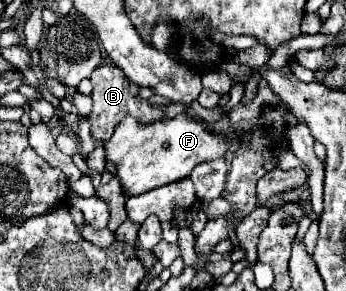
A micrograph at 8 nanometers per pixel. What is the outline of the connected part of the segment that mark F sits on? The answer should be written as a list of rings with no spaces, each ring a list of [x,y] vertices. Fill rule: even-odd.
[[[183,112],[175,118],[161,118],[149,124],[127,116],[115,128],[107,146],[107,162],[117,166],[117,178],[123,184],[125,196],[137,196],[159,188],[169,182],[179,182],[191,174],[191,170],[209,160],[223,158],[229,150],[229,138],[223,132],[215,132],[205,126],[195,114]]]

